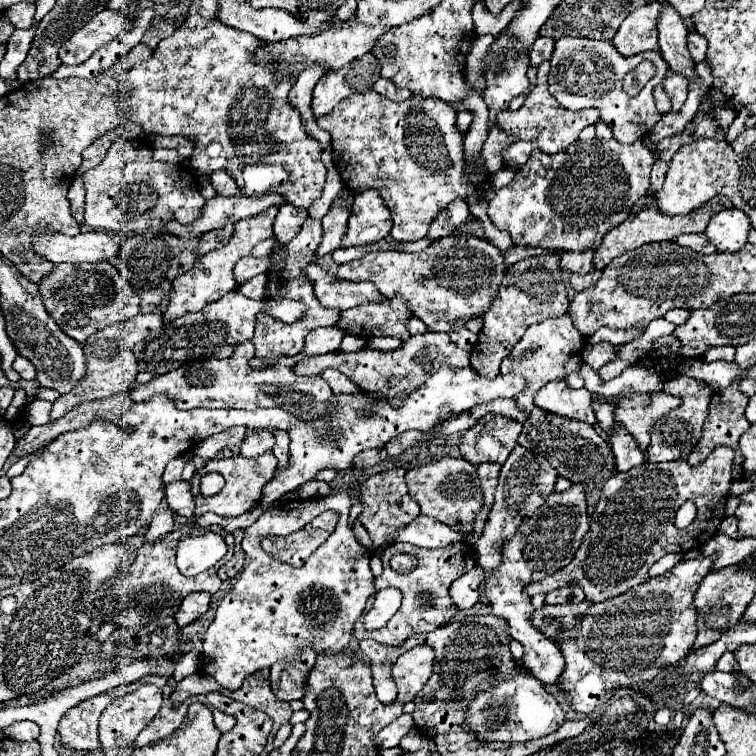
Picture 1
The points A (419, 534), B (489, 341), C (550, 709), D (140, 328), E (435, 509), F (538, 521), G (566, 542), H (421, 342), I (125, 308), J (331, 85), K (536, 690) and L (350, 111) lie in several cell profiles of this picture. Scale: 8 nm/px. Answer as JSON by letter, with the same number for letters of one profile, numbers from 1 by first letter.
{"A":1,"B":2,"C":3,"D":4,"E":5,"F":6,"G":6,"H":7,"I":8,"J":9,"K":3,"L":10}

